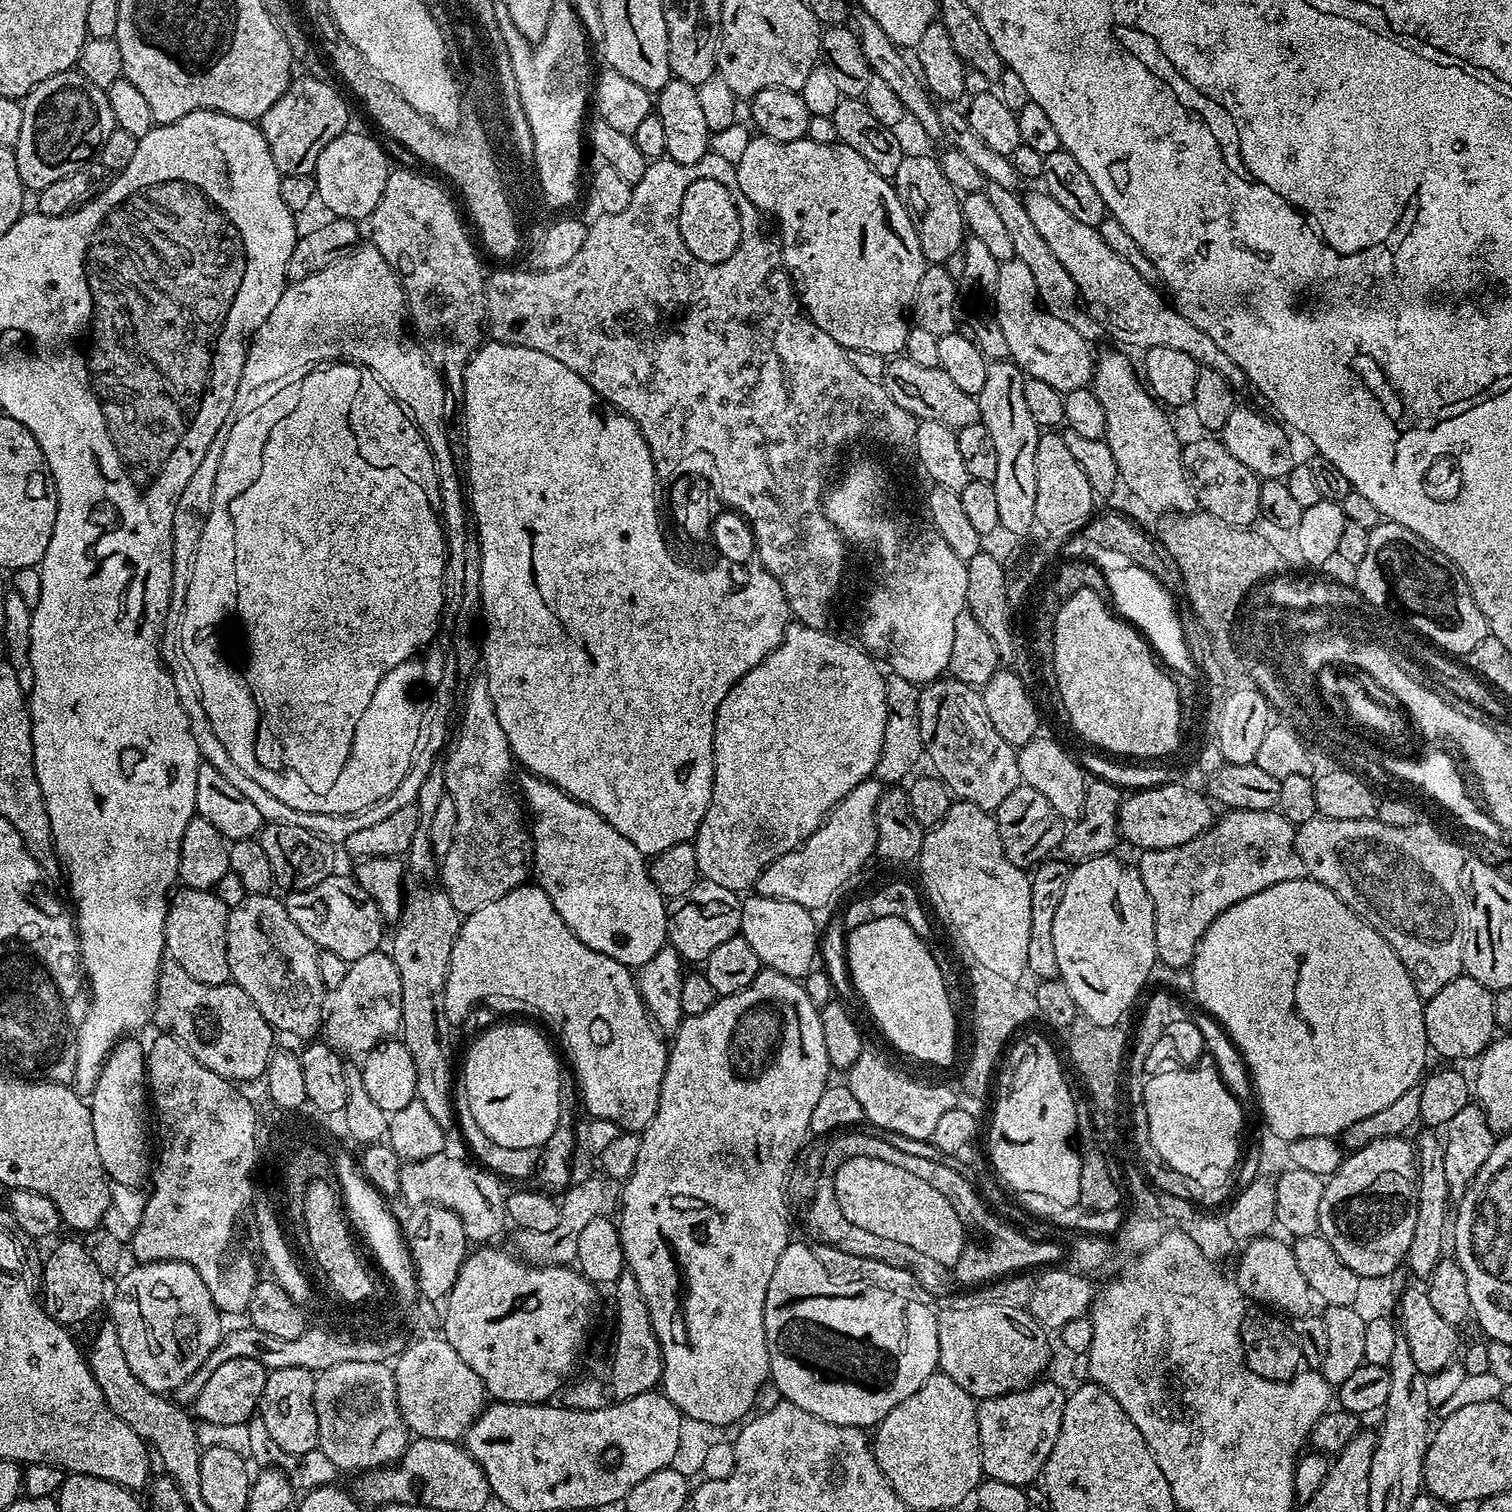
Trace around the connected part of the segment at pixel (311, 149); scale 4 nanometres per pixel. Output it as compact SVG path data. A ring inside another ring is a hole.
M304 76L301 80L299 77L293 79L282 98L278 98L278 102L274 102L274 106L270 106L270 110L266 110L266 114L260 117L258 127L266 138L266 146L270 146L270 158L274 158L274 166L280 171L281 176L310 176L316 171L318 154L322 154L322 150L330 146L330 142L334 142L334 138L338 138L349 127L348 104L326 81L315 80L312 76Z

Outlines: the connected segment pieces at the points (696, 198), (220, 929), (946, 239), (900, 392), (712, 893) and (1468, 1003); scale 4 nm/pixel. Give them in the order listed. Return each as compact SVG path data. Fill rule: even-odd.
M698 180L686 188L679 207L679 234L694 258L707 265L728 261L740 248L743 216L737 210L733 191L716 180Z
M181 887L171 893L166 910L164 947L171 960L178 962L178 966L182 966L182 970L186 970L186 974L190 974L190 978L207 984L229 983L230 962L226 950L226 926L229 911L230 909L217 898L215 891L207 888Z
M935 155L902 158L894 187L914 230L918 234L918 246L922 246L925 261L932 266L943 266L950 254L961 251L966 239L964 215L960 209L961 193L950 184L943 173L941 161Z
M901 354L889 359L884 365L883 386L910 415L915 416L917 421L933 420L942 422L946 426L960 429L962 426L970 426L977 423L980 418L980 401L977 397L966 394L950 379L950 374L941 368L930 366L918 366L918 362L910 362L908 357Z
M697 879L686 894L678 894L667 901L668 906L668 944L675 949L680 959L685 962L697 960L703 962L722 942L734 938L742 922L742 900L739 895L718 882Z
M1461 974L1458 978L1446 982L1446 986L1438 990L1438 994L1427 997L1424 1005L1426 1038L1429 1049L1444 1059L1441 1061L1475 1061L1487 1050L1498 1032L1494 1018L1493 995L1492 989L1482 986L1482 982L1470 975Z

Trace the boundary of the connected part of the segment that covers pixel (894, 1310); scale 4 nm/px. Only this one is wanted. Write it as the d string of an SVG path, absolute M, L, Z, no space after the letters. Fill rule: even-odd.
M791 1242L786 1246L786 1250L782 1250L782 1258L778 1258L778 1266L774 1266L774 1274L770 1278L770 1286L766 1290L766 1306L764 1307L764 1325L766 1326L766 1346L768 1347L768 1371L770 1380L776 1386L779 1395L783 1399L788 1400L794 1406L802 1406L802 1410L807 1410L809 1414L814 1414L814 1418L822 1418L822 1422L834 1422L838 1426L854 1426L855 1428L871 1429L886 1418L886 1414L890 1410L894 1410L894 1406L898 1406L902 1402L906 1402L906 1398L910 1398L910 1394L914 1394L914 1390L918 1390L926 1382L926 1378L930 1378L932 1373L937 1371L940 1359L938 1358L938 1322L936 1321L937 1313L924 1312L924 1308L920 1308L920 1304L904 1304L904 1300L896 1300L896 1296L888 1296L888 1292L876 1292L876 1288L864 1288L864 1284L848 1284L848 1288L836 1288L836 1284L828 1284L828 1276L824 1276L824 1272L820 1272L820 1264L816 1264L816 1260L812 1260L812 1256L808 1256L808 1252L804 1252L804 1244L801 1248L795 1248Z

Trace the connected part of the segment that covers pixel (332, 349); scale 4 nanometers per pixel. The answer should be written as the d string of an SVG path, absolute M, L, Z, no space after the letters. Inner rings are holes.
M360 246L355 251L326 266L316 274L303 278L302 281L291 282L285 287L282 298L278 298L278 306L270 310L270 318L262 325L248 345L246 362L242 366L242 375L238 380L237 393L231 403L230 412L226 414L221 429L210 442L210 450L206 450L206 458L198 470L190 478L186 490L182 490L178 502L174 506L174 526L172 527L172 601L168 607L168 624L179 625L183 618L183 608L186 602L187 584L190 582L192 563L198 550L199 539L202 538L203 527L206 526L207 516L210 514L211 502L214 500L214 486L217 477L219 459L222 457L223 446L230 434L230 429L239 420L255 415L258 406L262 406L276 392L284 389L294 381L301 380L312 367L335 361L343 352L349 352L351 363L361 364L369 368L380 377L385 388L392 393L392 397L403 404L410 413L412 421L420 428L428 449L436 463L436 490L438 493L438 512L442 517L442 527L446 533L446 549L457 556L466 552L466 542L470 539L470 512L466 507L466 492L462 487L462 476L456 473L456 464L452 461L454 445L448 440L450 425L448 425L448 392L444 388L444 379L440 372L430 362L430 358L420 347L420 341L410 334L410 317L408 314L408 300L404 296L404 287L396 271L378 254L378 250L371 246Z

